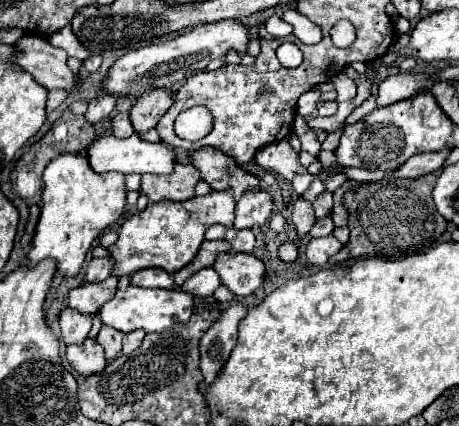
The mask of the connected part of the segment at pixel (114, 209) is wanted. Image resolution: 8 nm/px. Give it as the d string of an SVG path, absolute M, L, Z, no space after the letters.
M59 155L55 157L47 169L43 171L43 205L41 205L41 215L35 227L35 235L33 235L33 243L31 249L27 253L27 263L25 267L35 267L39 265L43 259L53 259L57 263L57 271L55 277L67 279L67 277L75 277L85 261L85 255L89 251L89 247L93 245L93 241L105 231L107 225L115 223L125 207L125 175L121 173L93 173L89 169L89 163L85 161L85 157L81 155Z

